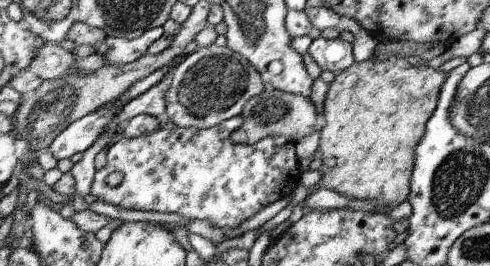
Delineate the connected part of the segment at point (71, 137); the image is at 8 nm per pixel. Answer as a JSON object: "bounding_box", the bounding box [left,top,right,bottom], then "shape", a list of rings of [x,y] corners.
{"bounding_box":[48,104,119,159],"shape":[[[111,104],[102,105],[99,109],[74,121],[65,131],[51,142],[48,151],[55,159],[69,159],[75,153],[87,151],[99,139],[107,123],[111,123],[119,111],[113,110]]]}

